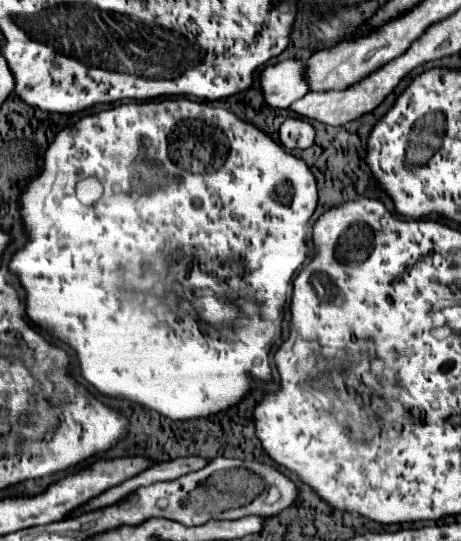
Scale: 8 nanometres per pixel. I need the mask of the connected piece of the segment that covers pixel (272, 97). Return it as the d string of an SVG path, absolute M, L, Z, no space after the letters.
M283 60L267 66L259 74L259 86L263 102L271 108L287 108L299 96L307 94L307 82L303 78L301 60Z

